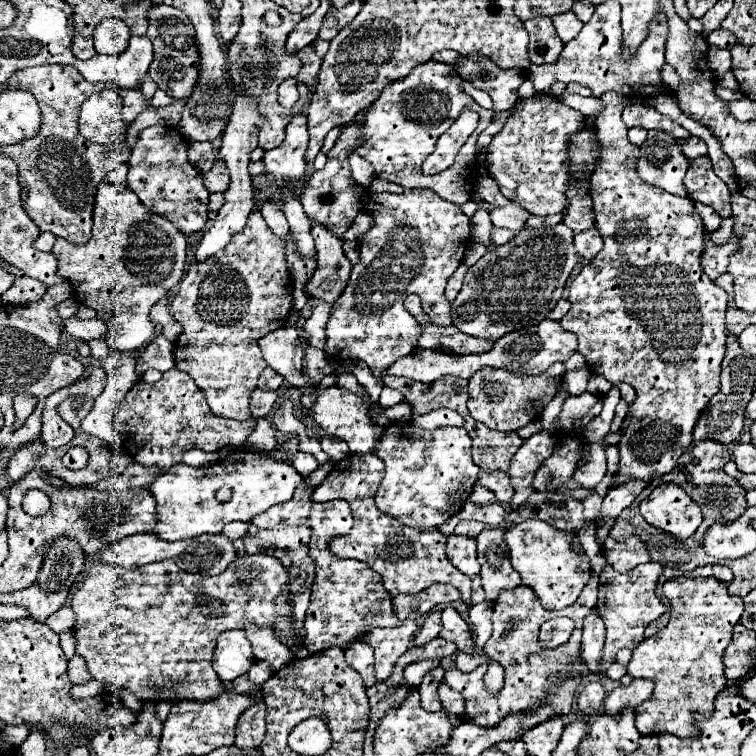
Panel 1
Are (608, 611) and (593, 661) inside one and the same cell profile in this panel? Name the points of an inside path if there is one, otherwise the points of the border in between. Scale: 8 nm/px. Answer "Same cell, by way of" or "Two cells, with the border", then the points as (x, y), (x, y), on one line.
Two cells, with the border (595, 609), (597, 609), (598, 616), (600, 616), (600, 618), (604, 621), (606, 631), (602, 661), (600, 662), (600, 673)

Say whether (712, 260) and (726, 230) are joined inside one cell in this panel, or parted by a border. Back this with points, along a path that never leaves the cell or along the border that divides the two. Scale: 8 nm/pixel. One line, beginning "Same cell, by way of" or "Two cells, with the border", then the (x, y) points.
Two cells, with the border (711, 233), (711, 241), (713, 241), (713, 243), (716, 243), (717, 245), (724, 245), (734, 235)

